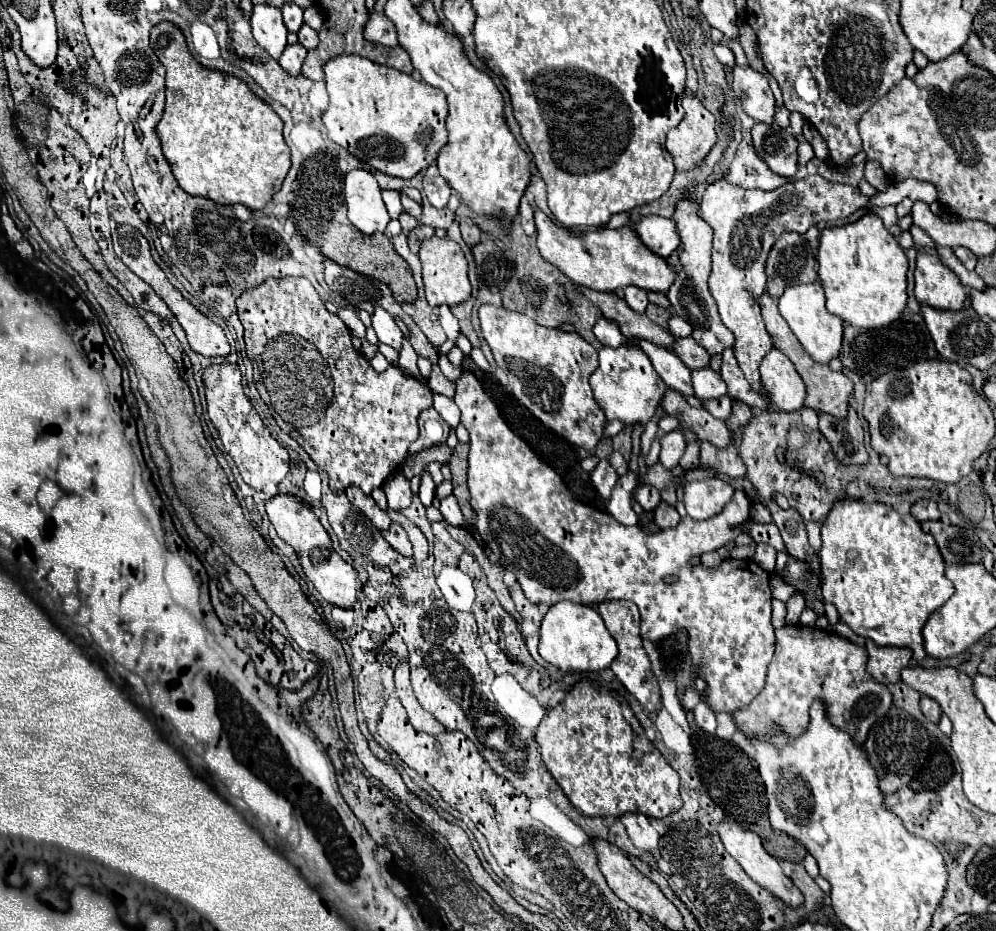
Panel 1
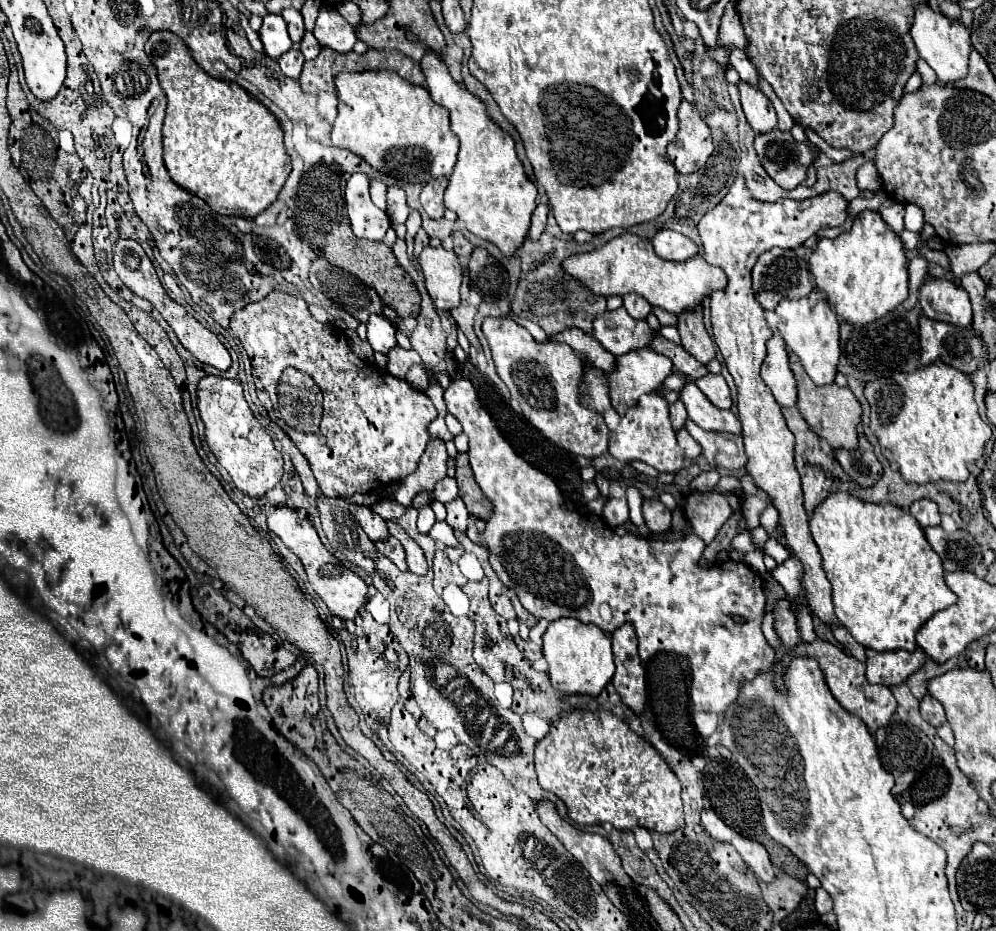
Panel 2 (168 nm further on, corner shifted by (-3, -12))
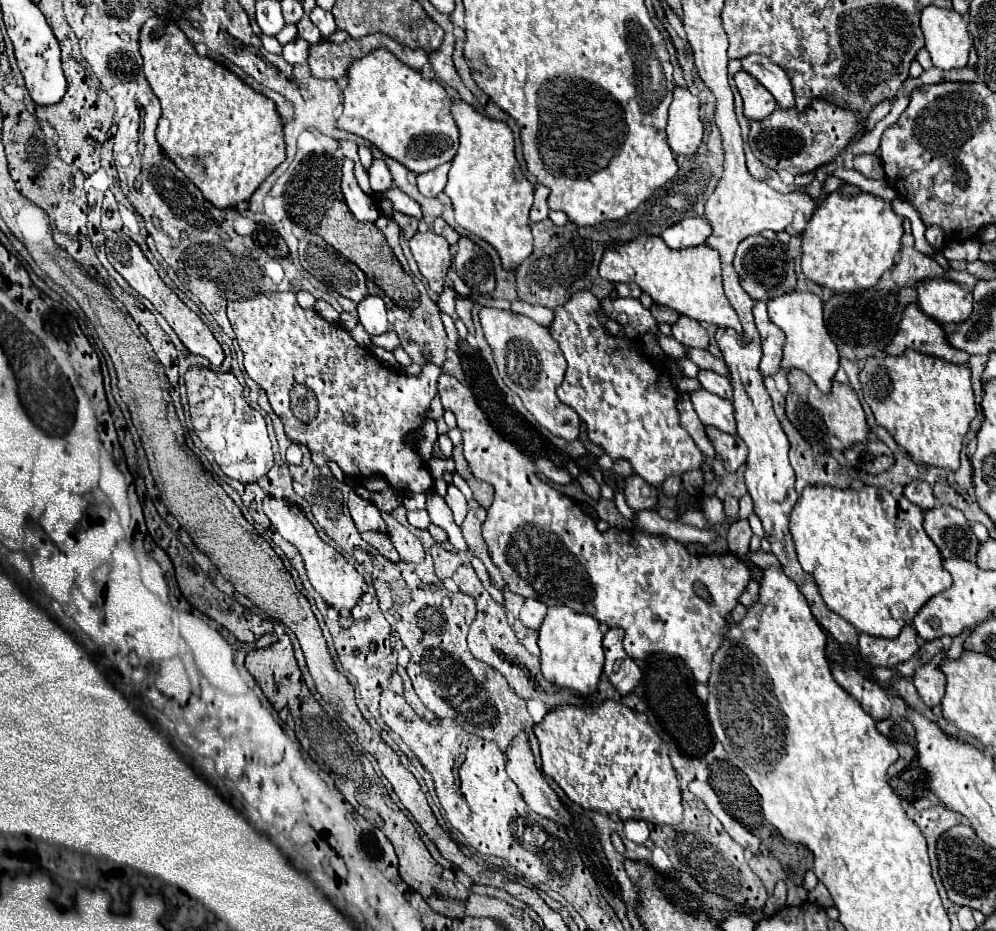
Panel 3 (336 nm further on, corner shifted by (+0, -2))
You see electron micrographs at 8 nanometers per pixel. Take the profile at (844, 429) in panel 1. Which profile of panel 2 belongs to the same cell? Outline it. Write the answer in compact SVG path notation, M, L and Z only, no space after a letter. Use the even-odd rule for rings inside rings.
M859 435L859 447L853 451L837 449L835 451L837 461L841 463L843 471L861 487L871 487L875 481L883 475L883 465L873 453L873 445L865 439L865 435Z

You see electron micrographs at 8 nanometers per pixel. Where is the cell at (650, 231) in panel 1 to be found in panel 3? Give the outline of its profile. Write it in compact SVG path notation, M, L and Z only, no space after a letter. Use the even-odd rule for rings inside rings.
M690 217L684 219L668 229L664 229L662 239L670 249L686 249L686 247L696 247L706 241L710 235L710 225L706 223L704 217Z

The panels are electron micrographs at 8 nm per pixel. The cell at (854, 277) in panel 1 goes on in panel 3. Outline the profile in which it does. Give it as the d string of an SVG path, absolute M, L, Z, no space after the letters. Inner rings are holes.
M846 185L842 191L830 193L820 205L818 211L814 211L812 219L808 221L804 233L802 233L802 273L822 285L832 289L834 293L858 293L864 289L872 289L878 285L878 281L882 279L884 273L892 271L894 263L896 263L896 255L902 247L900 243L902 239L902 219L892 211L890 203L886 203L880 197L874 197L870 193L860 191L854 185Z

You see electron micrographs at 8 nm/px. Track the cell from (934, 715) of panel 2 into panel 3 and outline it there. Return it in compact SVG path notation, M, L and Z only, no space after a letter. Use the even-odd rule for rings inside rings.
M946 651L936 655L934 663L930 663L930 667L922 667L922 671L918 671L918 675L914 675L912 679L918 695L928 707L940 705L942 699L942 675L938 675L938 665L944 661L944 657Z

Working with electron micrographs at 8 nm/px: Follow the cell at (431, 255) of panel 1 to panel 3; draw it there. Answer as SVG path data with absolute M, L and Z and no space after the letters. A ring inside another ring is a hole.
M434 231L426 233L416 233L410 239L410 251L418 263L420 273L428 279L430 289L440 295L444 289L444 279L446 273L452 265L452 255L450 255L450 245L444 237L436 235Z

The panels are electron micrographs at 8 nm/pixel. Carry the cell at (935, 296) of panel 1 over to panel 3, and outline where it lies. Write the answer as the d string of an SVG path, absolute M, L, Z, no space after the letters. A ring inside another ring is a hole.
M948 279L918 283L920 309L940 323L962 323L972 313L972 291Z

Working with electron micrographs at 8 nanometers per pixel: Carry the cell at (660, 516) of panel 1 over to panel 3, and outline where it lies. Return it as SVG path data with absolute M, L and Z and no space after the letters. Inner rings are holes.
M630 475L626 479L626 503L634 511L644 511L644 509L654 509L658 503L658 491L650 483L646 483L638 475Z

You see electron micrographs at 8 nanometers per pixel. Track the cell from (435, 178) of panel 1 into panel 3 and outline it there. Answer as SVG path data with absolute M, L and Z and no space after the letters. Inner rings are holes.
M444 163L432 171L420 173L418 175L418 189L424 197L438 197L448 181L448 171L450 171L450 163Z

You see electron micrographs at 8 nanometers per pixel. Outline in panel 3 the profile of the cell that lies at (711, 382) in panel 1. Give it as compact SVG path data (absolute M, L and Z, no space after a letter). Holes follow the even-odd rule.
M700 371L698 381L706 391L710 391L722 399L732 399L732 387L724 375L718 375L714 371Z

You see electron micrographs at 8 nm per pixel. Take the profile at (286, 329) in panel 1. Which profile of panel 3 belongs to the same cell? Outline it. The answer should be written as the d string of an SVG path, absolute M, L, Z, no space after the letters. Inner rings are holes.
M262 293L254 299L228 303L228 319L244 351L244 367L252 381L256 381L268 395L274 413L282 419L284 431L290 441L306 445L312 453L312 461L318 467L326 467L334 461L350 477L370 477L374 473L384 475L398 493L428 493L434 479L428 467L420 461L414 445L416 435L434 399L438 377L442 367L426 363L418 377L402 371L392 371L378 363L374 355L360 347L352 335L340 325L322 319L314 309L302 309L296 301L296 293Z

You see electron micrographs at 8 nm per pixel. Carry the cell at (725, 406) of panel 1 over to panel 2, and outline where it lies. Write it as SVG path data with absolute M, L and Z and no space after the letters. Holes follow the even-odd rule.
M689 381L681 391L681 399L687 407L689 419L695 421L701 429L707 431L725 431L733 435L741 435L741 423L733 411L721 411L709 405L709 399L701 393L701 389Z

